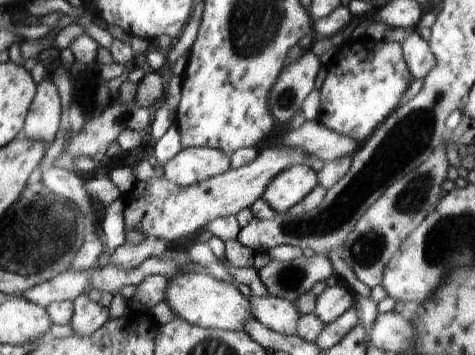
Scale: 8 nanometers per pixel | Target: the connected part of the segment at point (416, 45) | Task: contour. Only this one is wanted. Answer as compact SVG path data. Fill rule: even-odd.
M413 29L403 42L401 42L401 51L407 60L409 71L417 79L424 79L427 73L435 67L435 57L429 48L428 42L420 37L420 31Z

